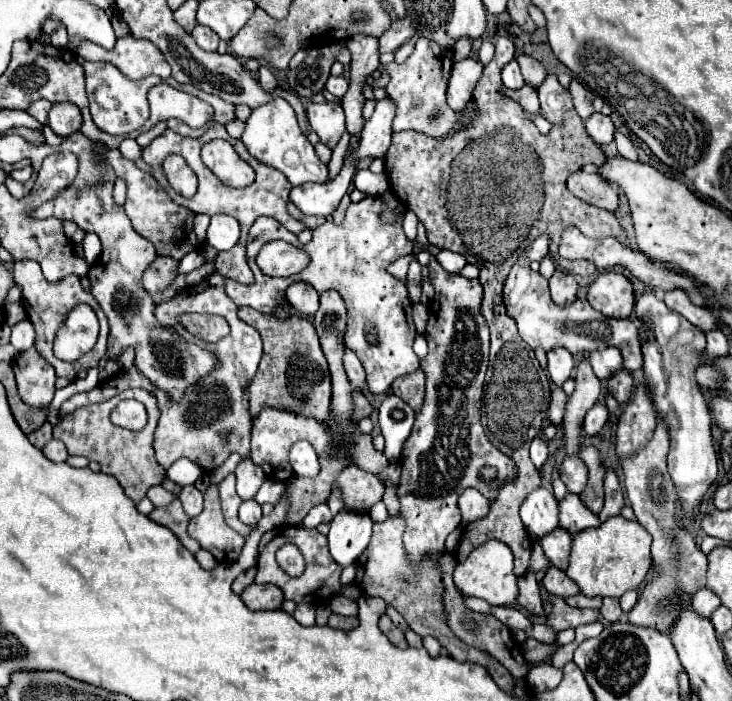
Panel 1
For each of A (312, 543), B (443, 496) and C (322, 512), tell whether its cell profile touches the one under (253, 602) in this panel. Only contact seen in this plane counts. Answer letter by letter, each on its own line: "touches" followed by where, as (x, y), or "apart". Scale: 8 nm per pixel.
A: touches (274, 585)
B: apart
C: apart

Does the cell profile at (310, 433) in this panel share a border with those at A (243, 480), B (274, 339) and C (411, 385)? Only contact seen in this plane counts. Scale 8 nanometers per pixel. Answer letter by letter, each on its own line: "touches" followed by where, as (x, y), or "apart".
A: touches (256, 463)
B: touches (289, 411)
C: apart

